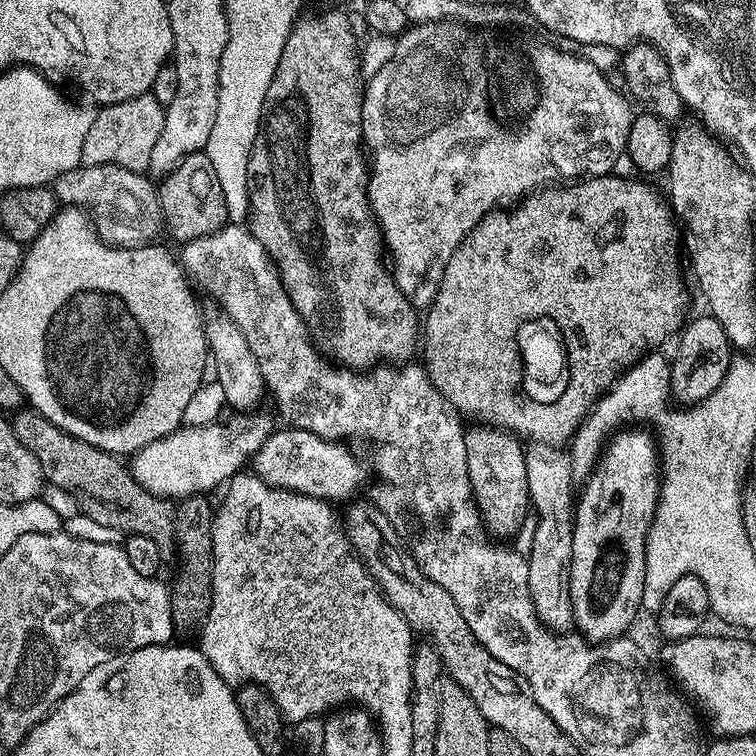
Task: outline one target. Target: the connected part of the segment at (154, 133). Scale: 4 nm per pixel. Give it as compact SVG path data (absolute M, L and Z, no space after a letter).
M151 94L130 98L126 102L109 104L99 109L92 118L90 134L82 142L84 164L113 164L131 172L147 173L150 166L150 150L158 142L164 125L164 109Z

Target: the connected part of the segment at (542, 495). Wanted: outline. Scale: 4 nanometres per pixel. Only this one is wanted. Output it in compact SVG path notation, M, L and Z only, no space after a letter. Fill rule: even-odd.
M532 446L524 453L526 458L526 478L528 479L528 499L531 507L534 509L534 520L536 516L536 529L532 532L532 545L526 551L526 559L528 561L528 577L530 578L530 598L532 605L536 611L536 617L540 623L553 634L568 634L575 629L576 619L574 618L574 606L572 605L572 595L570 594L570 568L572 567L572 525L574 523L574 494L572 498L572 472L574 476L574 464L563 456L563 451L552 446Z

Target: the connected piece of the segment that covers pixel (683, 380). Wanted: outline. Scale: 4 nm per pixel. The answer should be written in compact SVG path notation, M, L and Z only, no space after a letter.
M711 314L703 315L697 320L689 319L685 323L675 341L676 357L673 355L670 360L672 370L670 396L680 406L701 404L707 396L714 394L722 378L726 378L726 370L734 358L734 345L729 340L726 330L722 330L722 326Z

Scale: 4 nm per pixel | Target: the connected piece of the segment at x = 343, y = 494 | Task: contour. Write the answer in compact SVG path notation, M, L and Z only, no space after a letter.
M284 426L281 432L280 429L273 431L266 442L262 442L251 458L250 468L258 479L272 488L285 488L287 492L329 502L347 501L357 495L356 479L360 476L360 468L347 448L345 443L323 440L313 432Z

